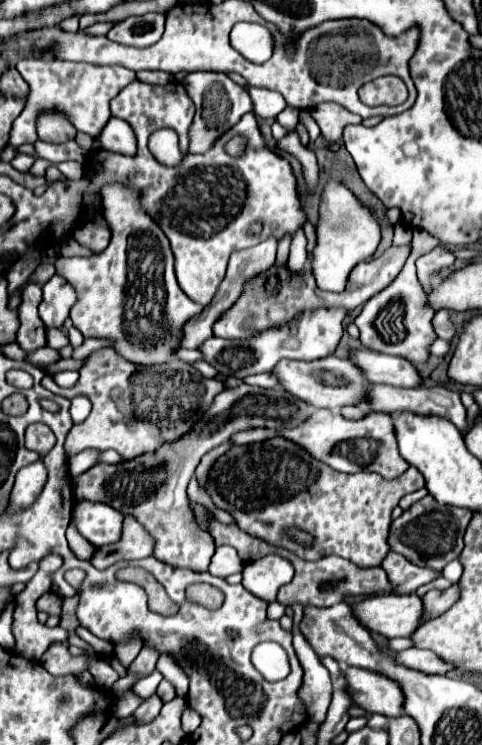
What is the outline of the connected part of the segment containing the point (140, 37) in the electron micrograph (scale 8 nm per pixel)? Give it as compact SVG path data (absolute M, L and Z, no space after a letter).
M146 13L142 17L128 17L116 23L106 35L110 41L130 45L130 47L148 47L154 45L164 33L164 15Z

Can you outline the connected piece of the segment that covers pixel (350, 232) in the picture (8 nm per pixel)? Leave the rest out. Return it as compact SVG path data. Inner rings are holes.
M334 181L326 183L324 187L320 205L320 223L316 227L316 233L318 233L318 245L314 249L314 259L310 267L314 271L316 285L322 291L334 293L340 293L346 287L348 273L354 269L354 265L370 257L380 243L380 227L376 219L360 201L356 201L356 197L344 185Z

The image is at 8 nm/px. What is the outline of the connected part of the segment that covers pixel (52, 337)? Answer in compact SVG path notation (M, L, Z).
M49 328L46 330L46 339L48 347L60 350L69 344L69 339L64 331L59 328Z

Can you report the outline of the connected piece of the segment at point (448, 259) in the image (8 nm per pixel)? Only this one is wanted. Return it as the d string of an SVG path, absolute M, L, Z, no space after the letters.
M434 247L430 253L422 255L416 261L418 267L418 281L422 283L424 291L430 293L434 289L434 277L442 271L452 267L456 261L456 257L446 249L446 247Z

